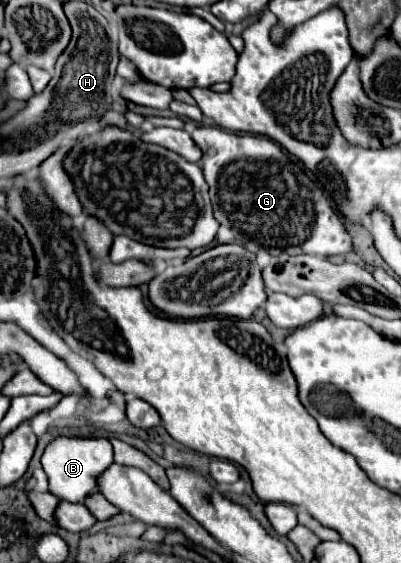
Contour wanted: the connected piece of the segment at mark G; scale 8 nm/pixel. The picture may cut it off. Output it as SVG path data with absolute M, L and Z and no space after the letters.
M197 127L191 137L203 151L201 165L205 181L209 183L215 219L223 227L229 227L243 245L253 243L271 255L309 253L329 257L351 251L351 237L343 227L343 217L333 209L333 203L325 197L321 185L317 185L297 163L287 159L287 151L281 145L263 135L237 135L221 127Z

